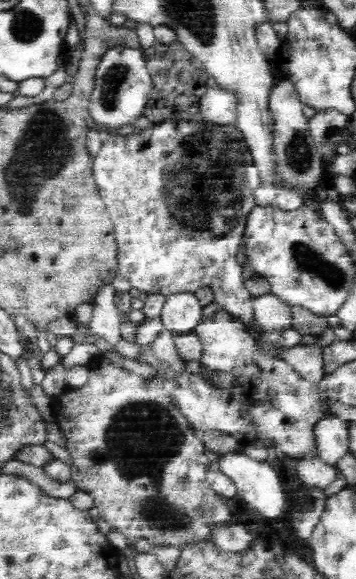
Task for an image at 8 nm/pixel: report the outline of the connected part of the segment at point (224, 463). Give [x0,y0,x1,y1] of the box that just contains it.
[218,452,287,522]

